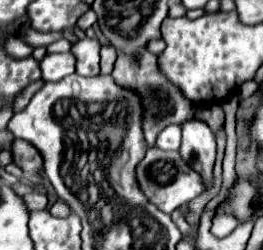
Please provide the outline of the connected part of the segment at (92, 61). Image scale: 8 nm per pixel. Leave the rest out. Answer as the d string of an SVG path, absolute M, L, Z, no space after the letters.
M83 38L71 46L71 54L77 58L75 72L79 76L97 76L99 74L99 40Z

